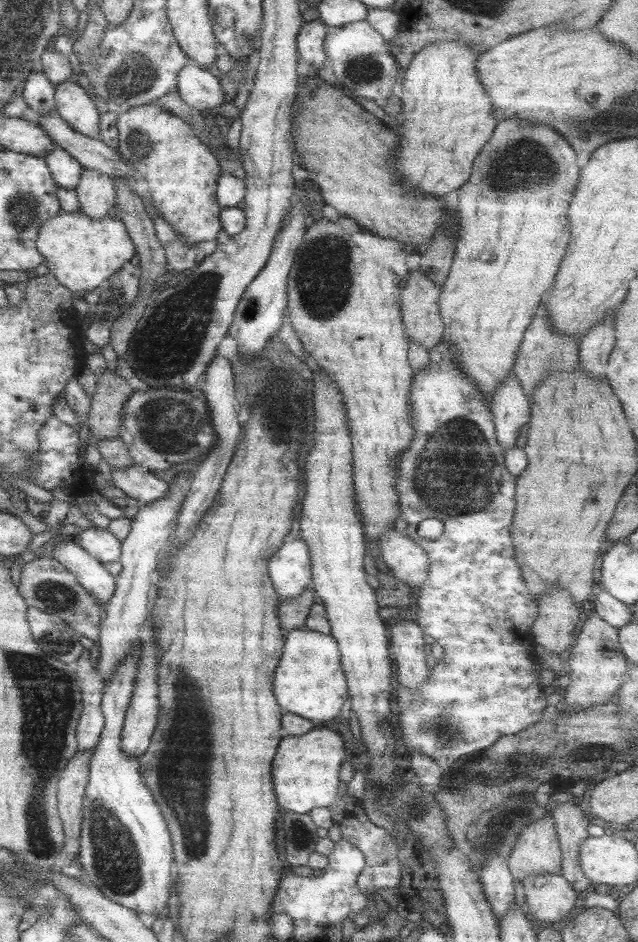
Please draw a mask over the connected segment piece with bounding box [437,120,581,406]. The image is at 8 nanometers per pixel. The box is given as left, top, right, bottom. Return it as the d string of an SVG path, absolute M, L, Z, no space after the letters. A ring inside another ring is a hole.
M503 120L495 126L491 138L487 140L487 144L483 144L481 152L475 156L473 160L473 168L471 168L471 176L469 180L457 190L457 218L459 218L459 238L455 244L455 254L453 254L453 262L449 268L449 274L445 278L445 282L441 284L441 292L439 292L439 300L437 300L437 308L439 308L439 316L443 322L443 336L441 336L441 344L445 344L447 352L451 354L453 364L457 366L457 370L461 372L463 378L467 378L473 388L485 398L485 402L491 406L495 392L499 392L499 388L503 388L503 382L507 382L513 374L511 366L515 364L515 352L517 346L521 344L521 334L525 332L527 324L531 322L533 314L537 314L535 310L539 310L541 298L547 294L547 290L553 286L555 280L555 272L559 268L559 262L563 258L563 252L567 248L569 242L569 222L567 222L567 206L573 198L573 188L577 186L577 178L579 178L579 170L581 170L581 158L575 158L577 154L569 148L569 144L561 138L555 136L555 132L551 132L549 128L531 128L531 126L523 126L517 120ZM531 188L537 192L537 196L541 198L533 198Z

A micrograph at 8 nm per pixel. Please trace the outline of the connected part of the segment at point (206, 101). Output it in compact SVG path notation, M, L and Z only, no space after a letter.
M185 64L181 68L177 76L177 92L183 104L197 112L211 112L225 104L225 90L221 80L195 64Z

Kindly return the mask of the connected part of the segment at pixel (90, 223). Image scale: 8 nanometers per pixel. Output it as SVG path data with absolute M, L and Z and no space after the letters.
M57 188L57 200L61 204L61 214L53 216L39 230L39 236L35 240L37 254L43 258L43 264L47 266L49 274L53 274L57 284L65 286L75 296L89 294L135 256L133 242L121 220L91 220L83 212L79 212L79 200L75 192Z

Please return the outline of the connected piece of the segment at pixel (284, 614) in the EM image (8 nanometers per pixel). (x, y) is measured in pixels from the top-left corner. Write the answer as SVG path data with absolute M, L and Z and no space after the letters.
M307 590L307 592L301 592L293 600L279 602L277 620L279 620L281 632L287 634L291 630L299 630L305 626L305 620L309 616L309 608L313 606L313 598L315 598L315 594L311 590Z

